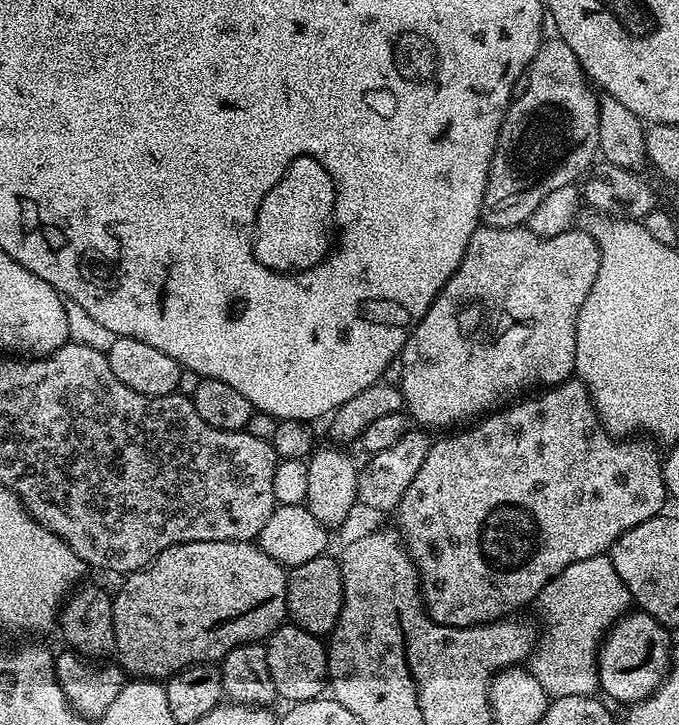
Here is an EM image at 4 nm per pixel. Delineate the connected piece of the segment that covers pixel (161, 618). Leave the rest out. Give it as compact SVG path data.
M231 540L230 542L186 542L175 544L162 554L158 554L147 568L133 572L127 577L128 580L112 596L112 609L114 610L114 638L116 639L115 655L118 663L125 673L132 678L163 681L165 678L188 668L191 664L216 664L223 660L234 646L254 644L267 641L268 637L285 623L288 615L288 603L286 602L286 586L288 585L288 572L284 565L274 562L270 554L261 550L259 543L247 540Z

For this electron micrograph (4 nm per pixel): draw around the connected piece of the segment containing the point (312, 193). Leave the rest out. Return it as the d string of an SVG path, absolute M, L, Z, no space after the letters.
M309 156L294 158L258 206L256 223L268 224L268 232L257 231L252 237L256 261L270 270L286 273L305 272L320 263L330 251L330 225L335 211L336 187L322 162Z

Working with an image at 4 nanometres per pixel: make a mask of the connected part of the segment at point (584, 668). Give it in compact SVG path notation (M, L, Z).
M607 555L574 562L570 566L566 566L566 570L558 573L542 589L538 597L539 604L540 620L544 623L544 632L542 628L530 657L530 671L538 680L538 686L542 686L542 690L552 698L593 695L600 683L598 649L608 629L630 608L630 597L622 578L618 578L618 570L614 570L612 561Z

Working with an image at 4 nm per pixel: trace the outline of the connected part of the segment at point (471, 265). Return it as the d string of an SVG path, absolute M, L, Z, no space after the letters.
M481 226L474 230L458 270L454 270L454 274L446 282L446 286L442 286L442 290L434 298L434 302L426 310L426 314L418 322L418 326L414 326L414 330L408 335L408 341L404 344L398 357L398 368L400 364L398 387L404 396L404 406L413 425L424 430L448 428L451 424L458 423L459 420L469 419L468 421L471 421L473 418L495 413L533 390L547 390L566 380L573 379L576 371L576 319L594 286L594 278L600 269L600 247L596 245L591 231L576 231L569 230L556 237L539 237L538 234L532 233L527 226L518 228Z

